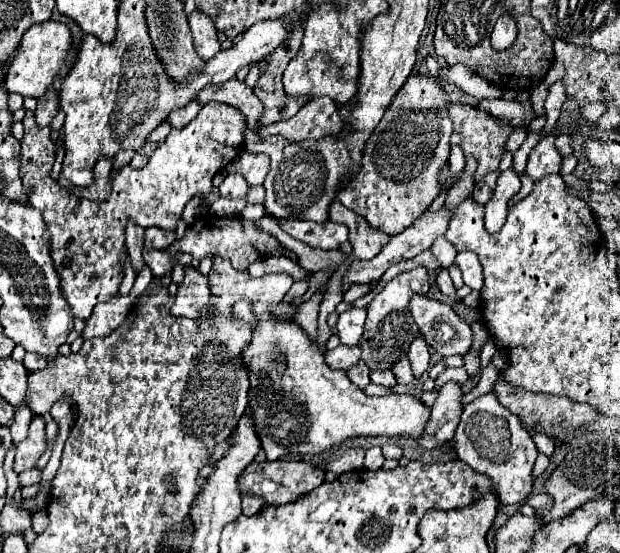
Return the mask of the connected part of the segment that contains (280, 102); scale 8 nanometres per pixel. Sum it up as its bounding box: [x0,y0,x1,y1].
[253,29,305,125]

